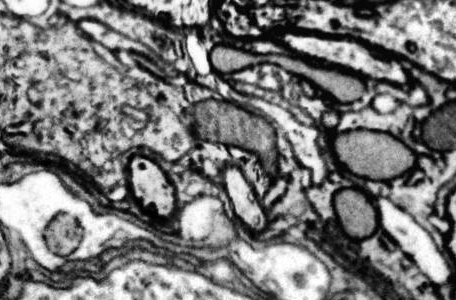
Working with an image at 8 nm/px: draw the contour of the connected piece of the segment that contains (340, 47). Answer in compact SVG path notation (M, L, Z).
M285 32L279 36L279 40L291 48L293 52L301 54L301 56L309 56L309 58L315 58L315 60L321 60L321 62L327 62L331 66L339 66L339 68L345 68L345 70L351 70L359 76L367 76L367 78L373 78L373 80L385 80L385 82L391 82L391 84L407 84L409 82L409 74L405 72L405 68L401 66L399 60L383 60L379 56L375 56L369 46L353 40L353 38L329 38L329 36L319 36L319 34L313 34L313 32Z

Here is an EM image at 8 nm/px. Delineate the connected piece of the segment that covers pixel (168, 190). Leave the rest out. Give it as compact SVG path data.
M133 156L129 164L129 188L145 212L153 212L163 220L175 214L175 188L153 160Z

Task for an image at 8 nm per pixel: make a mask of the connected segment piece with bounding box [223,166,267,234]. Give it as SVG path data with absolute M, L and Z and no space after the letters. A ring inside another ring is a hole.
M227 166L223 170L223 188L233 204L235 216L249 226L255 234L263 232L267 228L267 216L261 204L255 198L255 192L251 184L243 178L241 170L235 166Z

